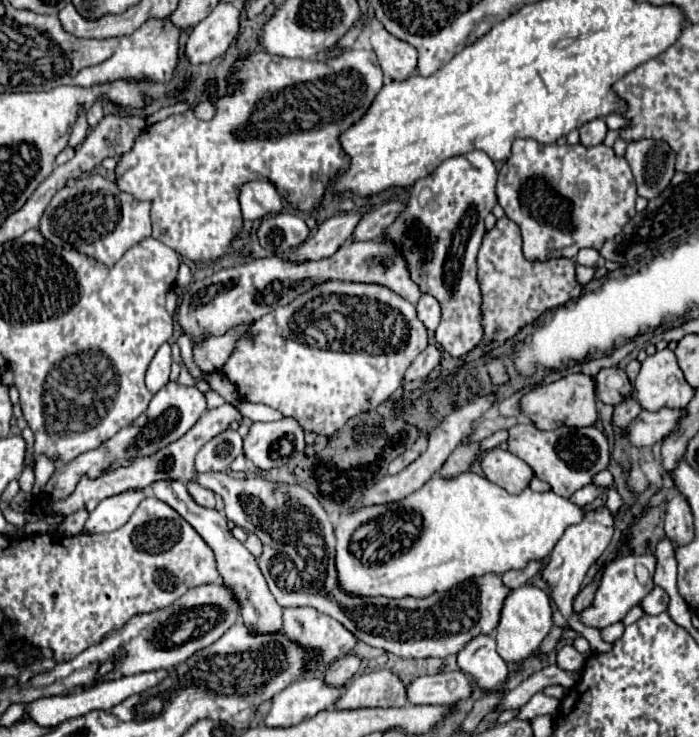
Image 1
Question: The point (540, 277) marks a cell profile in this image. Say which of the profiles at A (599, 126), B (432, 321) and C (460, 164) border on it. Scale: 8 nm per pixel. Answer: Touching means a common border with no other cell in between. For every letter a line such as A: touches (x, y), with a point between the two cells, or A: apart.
A: apart
B: apart
C: touches (480, 286)

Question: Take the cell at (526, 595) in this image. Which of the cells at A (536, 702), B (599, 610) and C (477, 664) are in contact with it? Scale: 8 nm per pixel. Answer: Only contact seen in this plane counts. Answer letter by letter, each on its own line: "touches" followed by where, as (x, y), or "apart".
A: apart
B: apart
C: touches (497, 650)

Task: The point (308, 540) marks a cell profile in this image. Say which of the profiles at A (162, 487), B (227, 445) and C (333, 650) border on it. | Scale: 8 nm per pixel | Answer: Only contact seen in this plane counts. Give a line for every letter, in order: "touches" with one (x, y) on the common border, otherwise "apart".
A: touches (267, 584)
B: touches (211, 472)
C: touches (328, 615)

